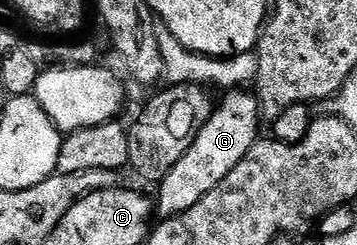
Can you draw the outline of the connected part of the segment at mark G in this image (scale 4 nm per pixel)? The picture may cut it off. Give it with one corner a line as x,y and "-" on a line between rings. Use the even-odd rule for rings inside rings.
229,89
224,95
225,100
210,110
191,149
156,188
155,211
158,216
178,215
191,209
191,205
195,205
199,197
207,197
207,193
211,193
211,189
215,189
215,185
219,185
219,181
223,181
223,177
227,177
227,173
231,173
231,169
235,169
235,165
239,165
239,161
247,157
253,144
257,142
257,130
263,126
263,120
256,94
249,89

